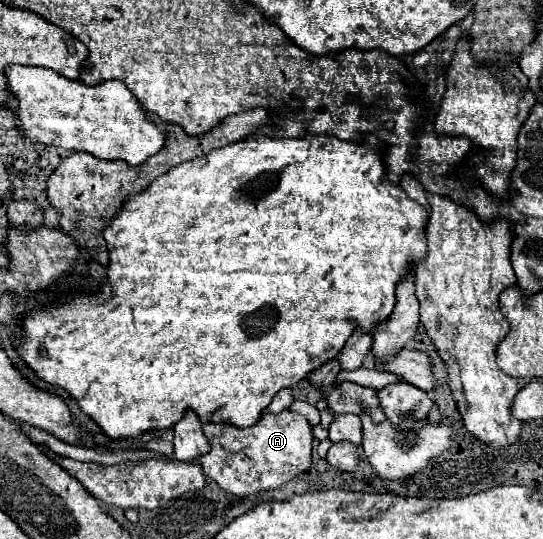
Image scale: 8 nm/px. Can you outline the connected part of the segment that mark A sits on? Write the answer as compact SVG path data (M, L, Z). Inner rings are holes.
M284 410L280 414L266 412L262 414L260 422L250 428L236 428L232 424L204 424L204 434L212 446L212 450L204 456L200 456L200 464L204 468L204 474L212 478L222 490L234 494L234 496L250 496L260 490L274 490L280 488L284 482L292 480L298 474L304 474L312 468L312 426L308 420L300 414L294 414L290 410Z

